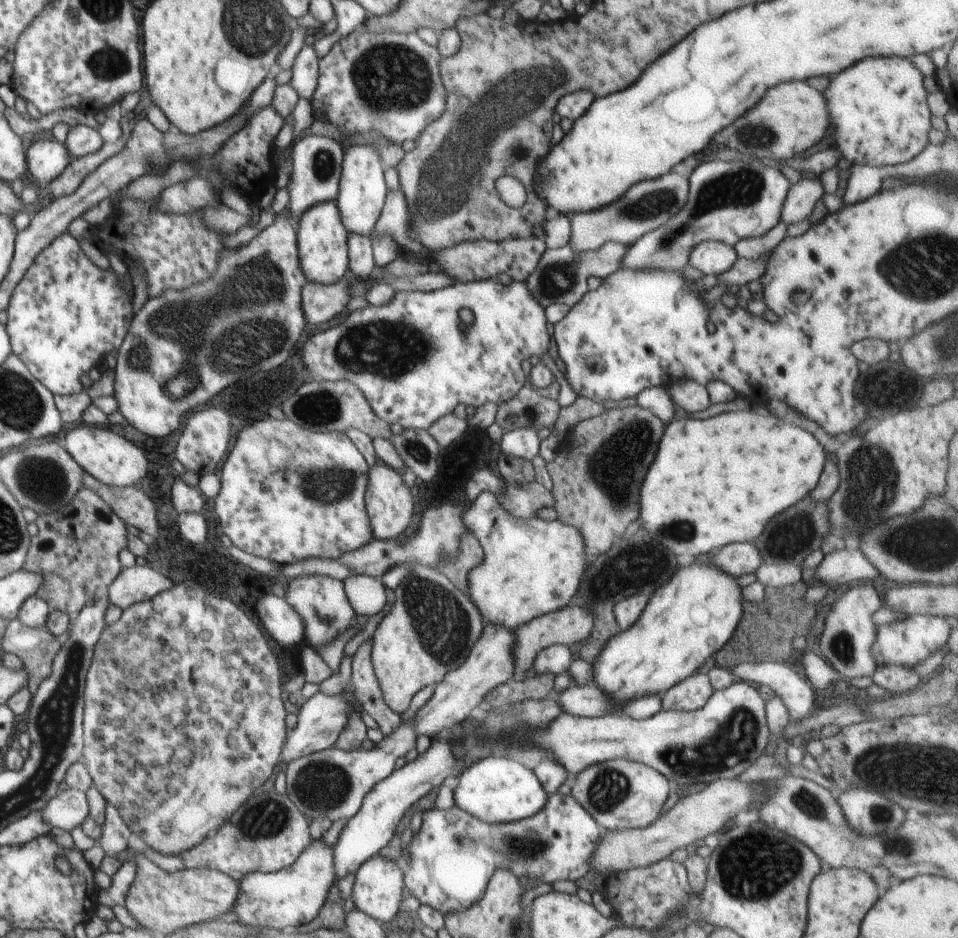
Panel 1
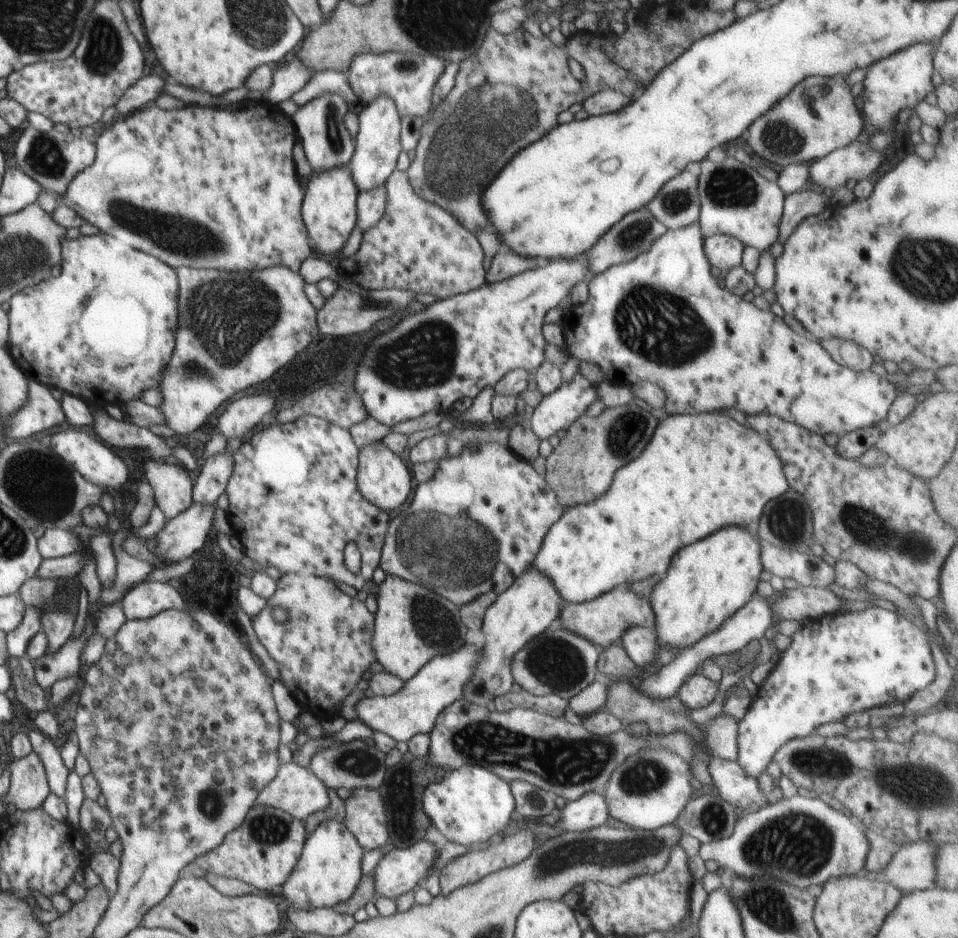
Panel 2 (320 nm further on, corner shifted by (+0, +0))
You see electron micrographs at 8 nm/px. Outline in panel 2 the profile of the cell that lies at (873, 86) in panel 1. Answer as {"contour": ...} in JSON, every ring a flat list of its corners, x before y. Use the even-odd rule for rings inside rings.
{"contour":[[916,43,892,54,886,60,870,66,864,80,862,114,878,131,892,126,892,118,904,108,915,108,930,92,936,89,932,82,933,58,936,43]]}

